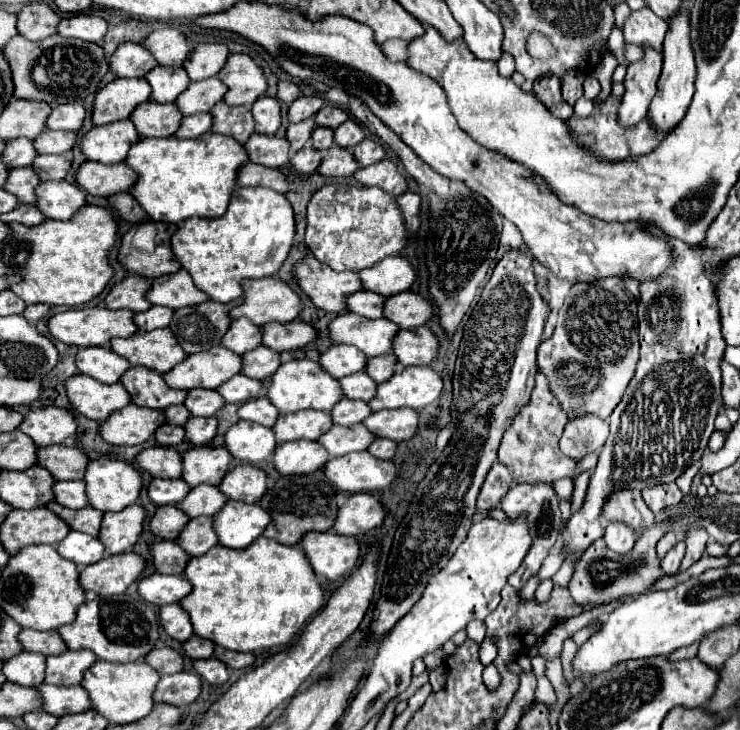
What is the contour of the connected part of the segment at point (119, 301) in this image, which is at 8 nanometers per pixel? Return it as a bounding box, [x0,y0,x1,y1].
[104,274,150,312]

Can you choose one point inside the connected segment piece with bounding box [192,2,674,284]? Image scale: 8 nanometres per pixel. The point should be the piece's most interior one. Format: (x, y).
(335, 50)

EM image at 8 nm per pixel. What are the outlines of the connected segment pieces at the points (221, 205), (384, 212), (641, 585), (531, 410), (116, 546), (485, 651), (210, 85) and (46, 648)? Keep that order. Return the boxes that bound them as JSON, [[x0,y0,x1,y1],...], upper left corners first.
[[124,134,248,224],[306,184,406,272],[568,524,664,608],[498,374,576,484],[98,504,146,556],[480,638,498,666],[176,78,226,116],[18,630,66,656]]

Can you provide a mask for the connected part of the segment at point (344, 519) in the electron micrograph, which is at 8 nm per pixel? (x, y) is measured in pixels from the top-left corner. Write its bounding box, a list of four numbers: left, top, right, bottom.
[332,492,384,536]

